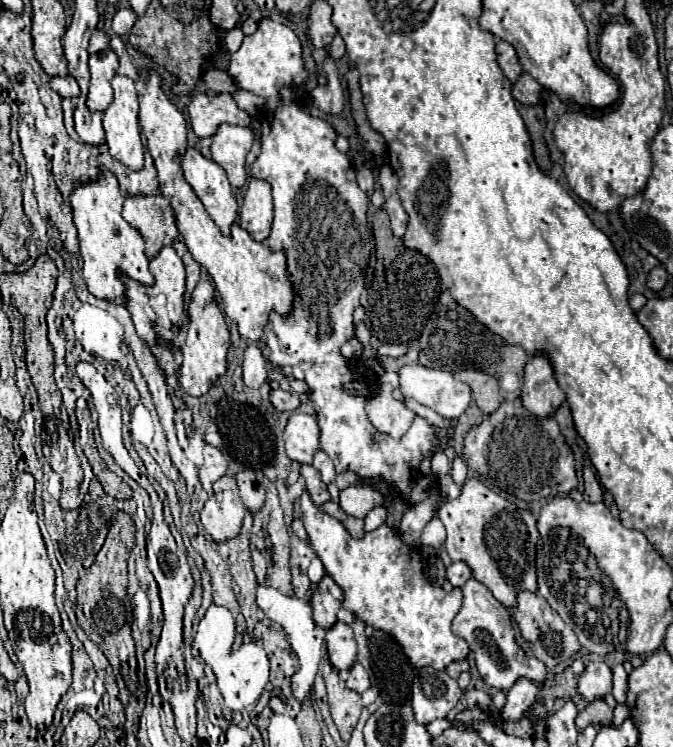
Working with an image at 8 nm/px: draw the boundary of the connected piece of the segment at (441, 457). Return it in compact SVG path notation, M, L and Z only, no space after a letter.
M444 452L436 454L436 456L432 458L432 472L434 472L438 478L442 478L442 476L446 476L446 474L448 474L448 470L450 470L448 456L446 456Z

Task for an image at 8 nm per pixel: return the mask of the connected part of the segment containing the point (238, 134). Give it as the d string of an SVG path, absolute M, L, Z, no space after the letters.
M224 124L214 134L212 142L212 158L226 170L232 186L242 188L246 184L246 156L252 148L254 132L242 126Z

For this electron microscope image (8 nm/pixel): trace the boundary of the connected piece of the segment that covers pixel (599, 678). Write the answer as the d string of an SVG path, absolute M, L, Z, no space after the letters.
M588 662L578 678L578 692L592 702L612 690L612 670L606 662Z

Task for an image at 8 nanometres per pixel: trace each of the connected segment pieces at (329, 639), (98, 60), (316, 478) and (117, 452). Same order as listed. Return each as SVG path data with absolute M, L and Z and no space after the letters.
M336 622L330 630L326 630L326 646L330 664L338 670L350 670L356 662L356 640L354 632L348 624Z
M108 48L104 52L90 56L90 88L86 96L86 106L92 112L104 112L112 104L110 80L118 68L118 56Z
M304 464L302 470L300 470L300 474L304 476L304 480L306 480L306 490L310 492L312 502L314 502L316 506L322 506L324 502L330 500L330 494L328 494L328 490L326 490L326 484L322 482L320 472L316 472L314 466Z
M80 362L76 366L76 374L82 384L90 390L94 408L98 412L98 428L104 442L104 448L112 454L116 464L132 476L136 482L148 482L148 478L138 470L136 462L130 458L128 450L122 444L122 418L116 390L106 382L106 378L88 362Z

